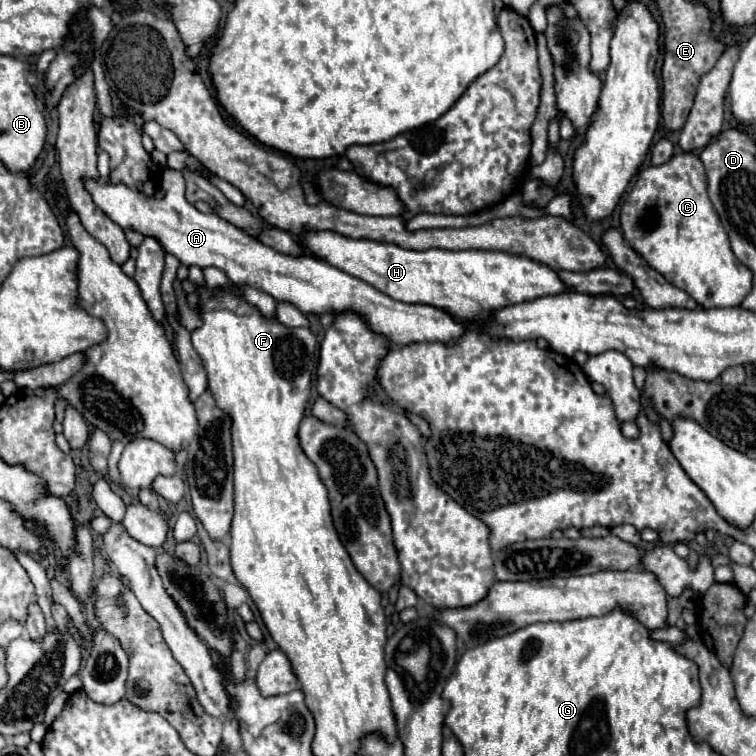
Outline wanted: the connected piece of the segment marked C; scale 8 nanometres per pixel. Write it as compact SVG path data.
M679 153L663 165L649 165L639 171L637 181L621 205L621 231L625 241L649 263L649 267L659 271L671 285L689 293L705 309L739 307L743 297L751 291L753 275L741 261L737 261L729 247L725 229L707 197L705 167L693 153Z

